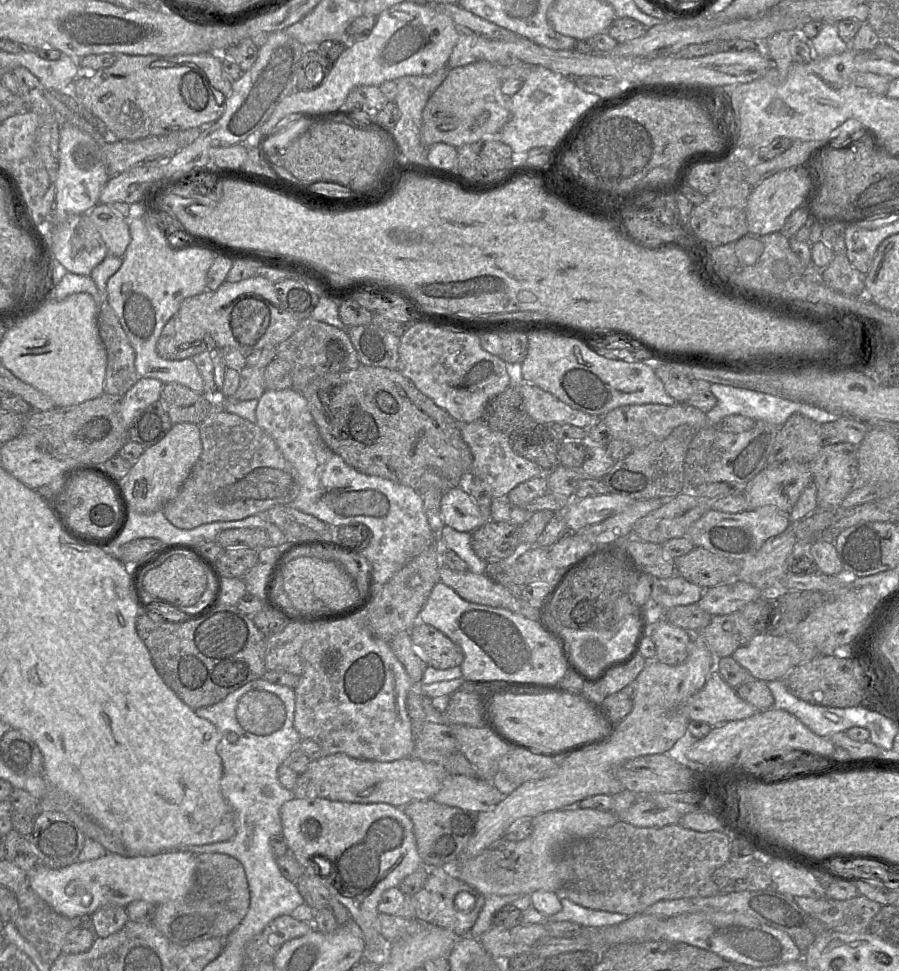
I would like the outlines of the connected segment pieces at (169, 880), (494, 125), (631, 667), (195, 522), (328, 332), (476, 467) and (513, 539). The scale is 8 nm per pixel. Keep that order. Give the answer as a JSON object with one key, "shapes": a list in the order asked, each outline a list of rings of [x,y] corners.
{"shapes":[[[[168,851],[153,856],[123,857],[115,853],[86,862],[76,862],[61,869],[37,866],[27,873],[29,888],[55,912],[71,919],[90,915],[96,910],[118,905],[126,907],[135,900],[155,905],[185,898],[194,883],[197,855],[188,851]]],[[[476,62],[453,68],[428,99],[423,113],[421,141],[425,147],[446,143],[460,148],[484,137],[497,137],[510,120],[508,98],[501,91],[497,64]]],[[[639,654],[629,664],[610,671],[603,680],[593,685],[592,688],[598,693],[600,700],[602,700],[634,682],[648,662]]],[[[215,408],[199,424],[201,455],[178,495],[162,511],[180,529],[242,520],[264,514],[276,505],[291,505],[300,491],[300,477],[274,440],[256,423]]],[[[310,317],[300,321],[295,332],[276,346],[276,356],[291,365],[291,388],[300,393],[316,378],[325,374],[353,370],[360,365],[347,329],[339,329]]],[[[480,420],[459,424],[459,429],[463,440],[470,448],[473,462],[471,466],[471,475],[483,479],[489,485],[489,493],[492,498],[505,498],[507,494],[518,484],[534,477],[539,477],[545,472],[536,463],[517,455],[510,446],[507,433],[495,431]]],[[[490,519],[470,533],[471,547],[475,554],[486,562],[505,559],[519,545],[520,527]]]]}

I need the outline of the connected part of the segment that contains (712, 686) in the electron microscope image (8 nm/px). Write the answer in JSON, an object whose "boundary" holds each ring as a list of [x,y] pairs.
{"boundary":[[[714,670],[703,688],[685,703],[689,721],[704,722],[711,727],[749,718],[757,710],[736,693]]]}

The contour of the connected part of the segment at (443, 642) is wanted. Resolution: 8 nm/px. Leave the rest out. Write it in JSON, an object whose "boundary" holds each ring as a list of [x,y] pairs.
{"boundary":[[[418,622],[410,630],[410,635],[420,658],[427,666],[445,670],[461,665],[461,649],[435,627]]]}

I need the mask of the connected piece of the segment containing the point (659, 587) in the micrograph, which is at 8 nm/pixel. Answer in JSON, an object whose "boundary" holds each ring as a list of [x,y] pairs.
{"boundary":[[[679,575],[671,578],[653,578],[651,599],[664,611],[674,606],[685,606],[697,603],[703,589]]]}

